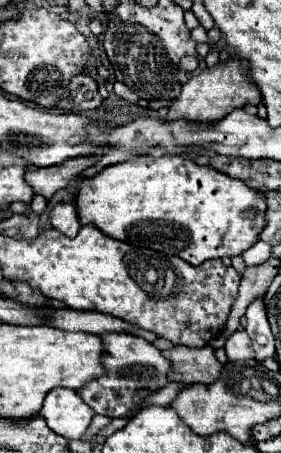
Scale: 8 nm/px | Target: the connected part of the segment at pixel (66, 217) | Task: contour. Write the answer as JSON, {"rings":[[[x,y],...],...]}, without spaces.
{"rings":[[[57,205],[51,211],[51,225],[55,229],[59,229],[63,235],[67,237],[75,237],[77,231],[81,229],[79,217],[77,217],[77,209],[73,205]]]}

